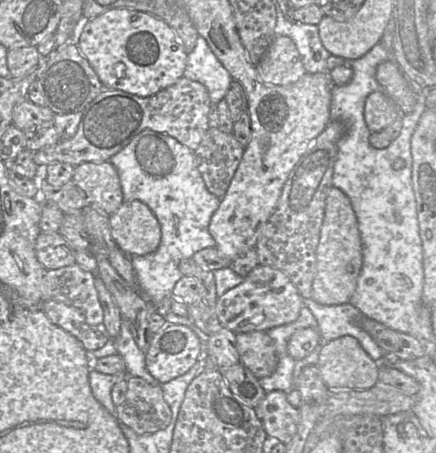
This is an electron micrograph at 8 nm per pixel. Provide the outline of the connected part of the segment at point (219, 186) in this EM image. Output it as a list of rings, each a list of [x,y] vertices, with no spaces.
[[[209,128],[194,150],[197,168],[210,193],[222,198],[243,157],[245,147],[220,129]]]

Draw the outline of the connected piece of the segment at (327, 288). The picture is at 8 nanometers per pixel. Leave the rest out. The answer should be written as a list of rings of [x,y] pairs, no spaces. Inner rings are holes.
[[[338,188],[326,192],[325,212],[316,249],[316,275],[311,298],[323,305],[348,303],[362,267],[362,243],[358,221],[348,196]]]

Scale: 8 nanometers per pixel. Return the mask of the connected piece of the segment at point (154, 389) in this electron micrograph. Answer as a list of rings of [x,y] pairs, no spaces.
[[[132,376],[127,378],[125,399],[116,406],[114,415],[122,426],[138,435],[155,433],[171,421],[161,384],[150,384]]]

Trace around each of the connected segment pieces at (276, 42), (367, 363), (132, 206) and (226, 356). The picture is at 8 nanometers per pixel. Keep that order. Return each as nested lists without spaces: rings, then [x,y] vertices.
[[[276,36],[255,67],[262,82],[277,86],[293,84],[307,73],[294,41],[288,36]]]
[[[341,336],[328,343],[322,343],[316,366],[330,391],[369,389],[377,384],[381,368],[379,362],[373,360],[352,336]]]
[[[139,200],[124,202],[110,215],[111,236],[128,255],[154,252],[161,241],[161,226],[151,209]]]
[[[217,318],[217,322],[220,325],[220,329],[218,331],[214,332],[209,338],[207,338],[207,340],[206,340],[206,354],[212,359],[212,363],[215,364],[215,367],[217,367],[218,369],[224,370],[224,369],[227,369],[227,368],[232,367],[233,365],[239,363],[240,358],[239,358],[239,353],[238,353],[238,350],[237,350],[237,338],[236,338],[237,334],[235,332],[229,330],[229,329],[226,329],[226,328],[222,327],[221,324],[218,321],[218,318]]]

